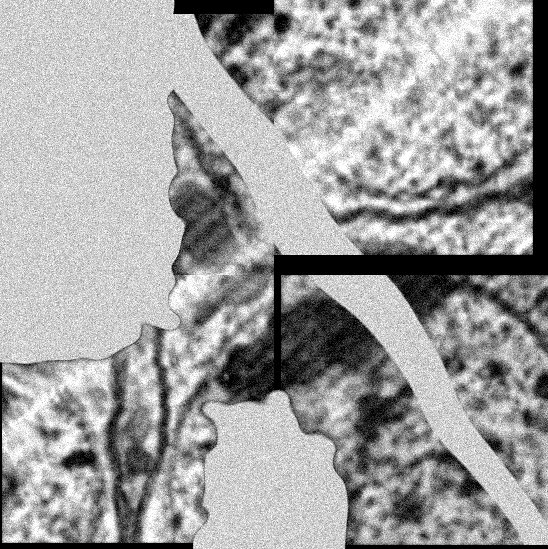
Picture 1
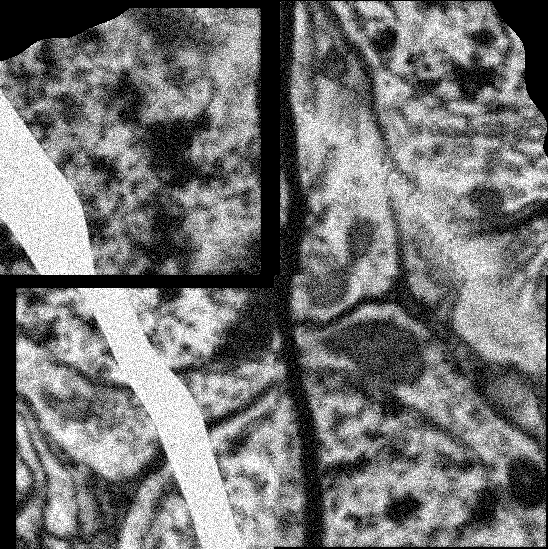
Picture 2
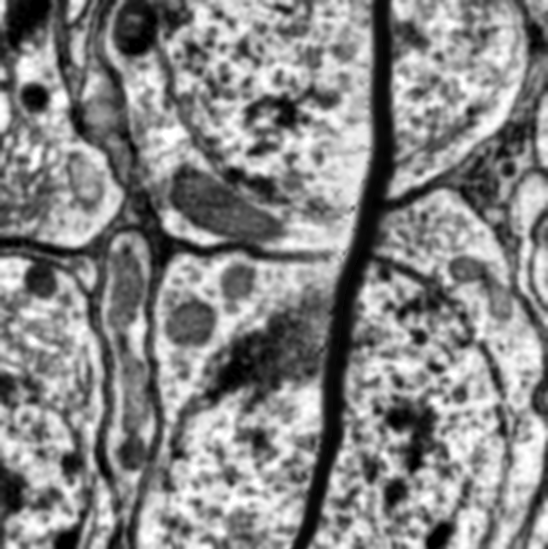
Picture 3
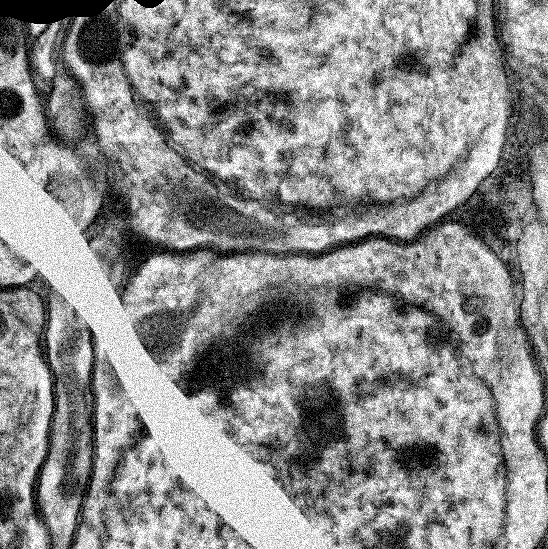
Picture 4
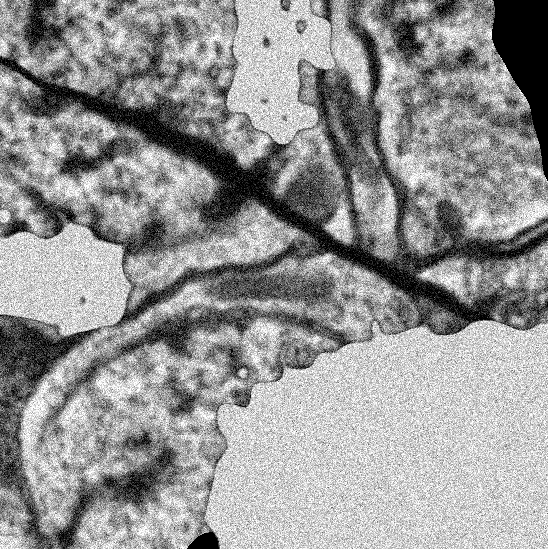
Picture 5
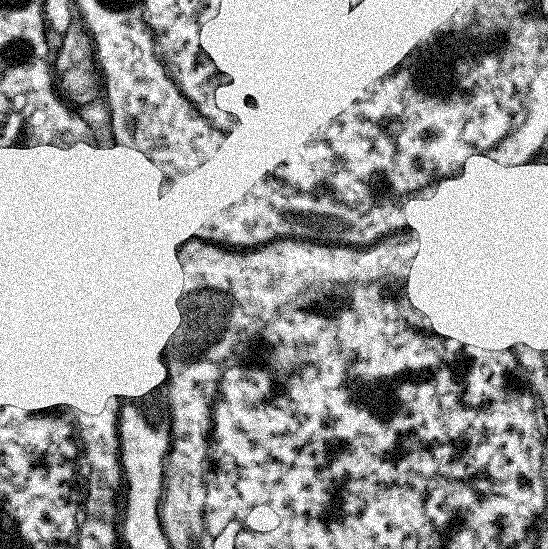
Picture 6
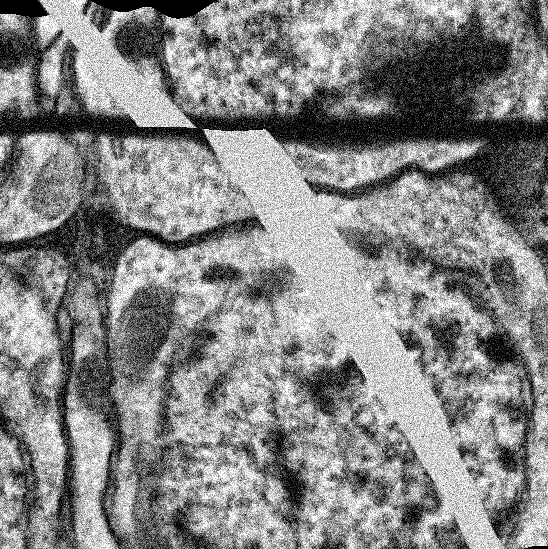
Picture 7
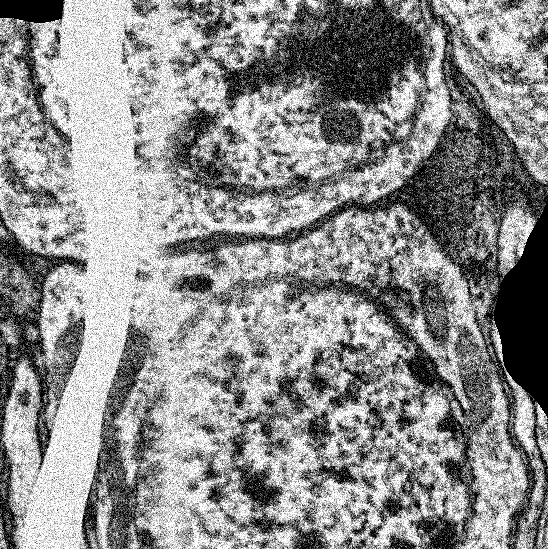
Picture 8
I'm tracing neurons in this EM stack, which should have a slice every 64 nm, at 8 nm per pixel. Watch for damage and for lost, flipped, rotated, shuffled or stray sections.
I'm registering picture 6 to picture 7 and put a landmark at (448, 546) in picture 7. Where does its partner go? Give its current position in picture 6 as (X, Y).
(490, 545)

